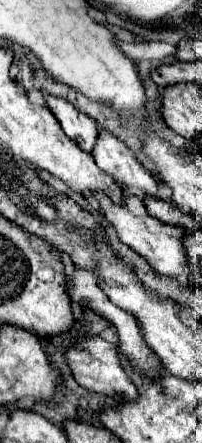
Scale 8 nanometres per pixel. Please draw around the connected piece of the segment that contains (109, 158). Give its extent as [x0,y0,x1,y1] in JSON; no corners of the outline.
[93,130,159,198]

